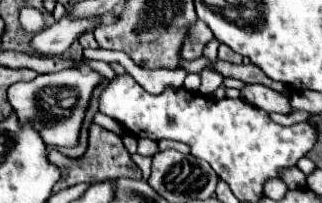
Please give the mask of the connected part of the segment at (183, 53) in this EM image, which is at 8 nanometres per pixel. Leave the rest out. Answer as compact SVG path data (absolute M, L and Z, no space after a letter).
M196 21L194 25L188 27L188 35L186 35L184 45L180 49L180 57L188 59L188 61L202 57L202 49L210 39L212 39L212 33L210 33L208 25L202 21Z

